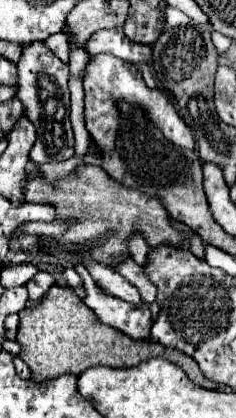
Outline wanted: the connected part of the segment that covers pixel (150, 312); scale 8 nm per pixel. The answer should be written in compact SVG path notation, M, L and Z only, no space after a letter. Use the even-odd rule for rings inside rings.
M75 265L75 271L83 277L85 281L85 291L87 291L87 307L97 315L97 319L131 339L149 339L151 337L151 325L157 319L161 307L157 303L143 303L143 305L129 305L127 301L121 301L113 295L101 293L97 289L93 277L83 265Z

